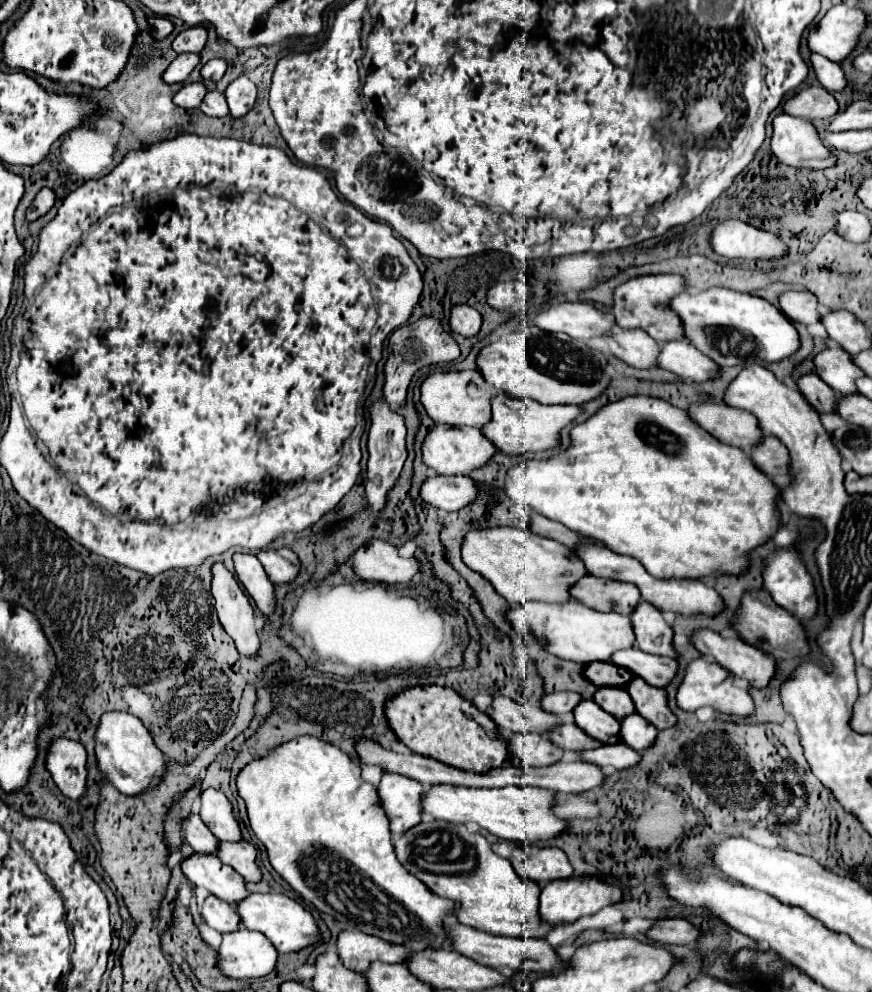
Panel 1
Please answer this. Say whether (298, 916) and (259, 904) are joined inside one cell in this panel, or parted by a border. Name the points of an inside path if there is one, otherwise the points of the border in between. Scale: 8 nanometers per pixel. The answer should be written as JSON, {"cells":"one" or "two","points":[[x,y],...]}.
{"cells":"one","points":[[279,910]]}

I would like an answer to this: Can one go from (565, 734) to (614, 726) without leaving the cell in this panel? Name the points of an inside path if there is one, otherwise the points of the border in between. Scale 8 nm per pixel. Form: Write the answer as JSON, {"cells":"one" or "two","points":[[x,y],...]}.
{"cells":"two","points":[[571,718],[582,731],[605,744]]}

